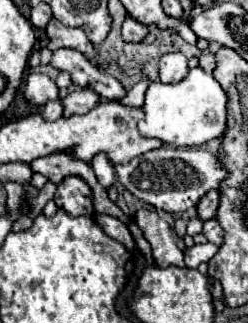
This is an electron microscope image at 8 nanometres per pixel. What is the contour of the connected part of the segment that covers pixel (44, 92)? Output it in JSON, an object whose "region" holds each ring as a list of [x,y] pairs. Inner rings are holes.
{"region":[[[33,70],[23,78],[23,88],[25,88],[25,98],[31,104],[47,104],[49,100],[59,98],[57,84],[47,74],[39,74]]]}

